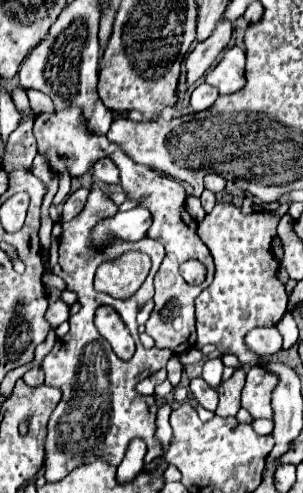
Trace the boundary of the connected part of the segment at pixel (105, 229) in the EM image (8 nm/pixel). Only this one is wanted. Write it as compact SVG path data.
M136 206L128 212L118 212L116 216L102 220L92 230L92 246L104 248L108 244L108 238L124 238L124 240L140 240L146 236L148 228L152 224L152 214L148 208Z

